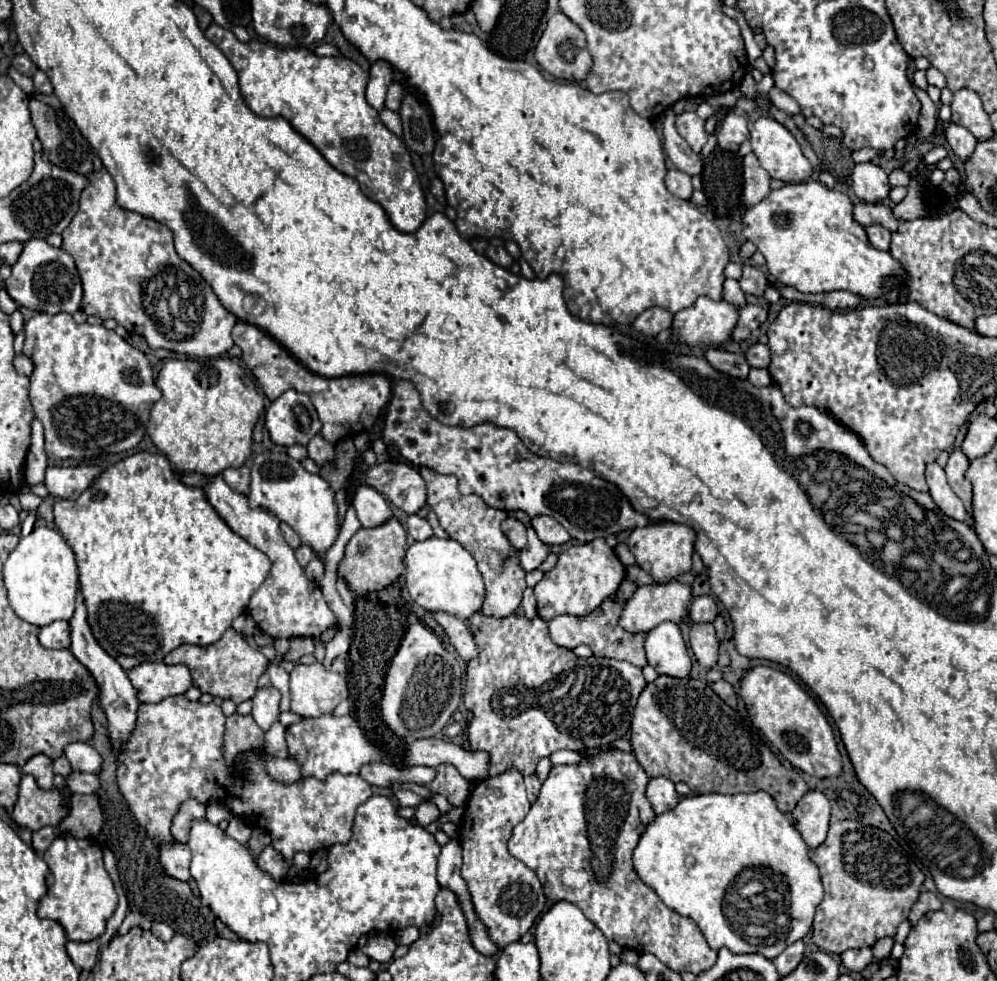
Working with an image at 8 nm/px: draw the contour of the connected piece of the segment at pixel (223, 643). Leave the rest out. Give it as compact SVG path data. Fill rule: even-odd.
M228 628L224 636L210 646L182 644L176 650L172 650L164 658L164 662L188 666L192 674L192 682L196 688L202 690L202 694L212 694L224 700L234 700L234 704L242 704L244 700L250 700L254 696L258 688L258 678L268 668L268 658L260 650L246 644L246 640L234 628Z

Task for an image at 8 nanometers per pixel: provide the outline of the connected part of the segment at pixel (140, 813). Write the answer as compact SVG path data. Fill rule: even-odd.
M170 696L158 704L140 704L138 726L134 730L134 738L130 738L130 746L126 746L126 754L122 754L122 758L118 758L118 786L120 786L122 796L126 798L132 814L136 816L140 826L146 828L146 832L152 840L158 842L158 838L172 838L170 814L174 814L174 806L178 806L178 802L182 802L182 798L194 796L202 804L206 804L208 800L222 802L222 792L224 792L226 808L234 816L244 818L250 826L252 826L252 820L256 820L256 826L266 828L272 836L272 846L286 858L288 864L292 864L292 858L296 852L314 854L322 848L350 842L356 808L372 796L372 788L366 780L362 780L360 776L352 776L352 774L350 776L334 774L334 778L330 778L330 782L318 782L316 778L306 778L306 780L298 780L298 782L286 786L286 784L274 782L264 772L264 762L254 752L246 754L246 760L248 760L252 772L244 780L234 770L228 770L224 766L224 758L220 752L222 738L224 738L224 714L222 714L220 706L216 706L216 704L188 702L184 696Z

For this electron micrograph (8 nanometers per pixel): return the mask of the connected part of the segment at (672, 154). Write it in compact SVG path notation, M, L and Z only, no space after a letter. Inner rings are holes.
M670 108L666 112L666 122L664 122L664 150L678 170L682 170L690 176L700 174L702 172L702 160L698 154L694 154L690 150L686 140L680 138L680 134L674 128L674 120L676 120L676 112Z

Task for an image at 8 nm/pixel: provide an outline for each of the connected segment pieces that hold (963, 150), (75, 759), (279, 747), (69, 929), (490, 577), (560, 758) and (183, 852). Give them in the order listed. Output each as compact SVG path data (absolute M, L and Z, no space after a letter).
M954 122L948 124L946 128L946 140L950 144L950 148L954 150L954 154L958 154L962 160L966 160L976 146L976 138L972 136L972 132L968 132L964 126L958 126Z
M88 742L68 744L64 748L64 756L68 758L72 770L80 770L80 772L96 774L100 770L100 764L102 764L100 754Z
M274 722L270 726L270 730L264 734L266 742L264 742L264 752L284 758L286 756L286 740L284 740L284 726L280 722Z
M58 836L44 852L44 860L50 868L46 884L48 892L38 902L38 916L52 918L62 924L68 940L88 942L104 934L108 918L114 914L118 896L110 876L104 870L102 850L94 840L80 840L72 836Z
M420 468L420 474L428 488L428 506L436 512L440 526L448 536L460 542L478 562L478 570L484 578L486 598L482 604L482 614L494 618L510 616L522 602L522 592L526 588L522 568L518 566L518 550L514 550L508 538L500 530L500 522L508 516L504 510L494 510L482 502L478 496L462 496L458 492L458 480L454 476L434 474L430 468Z
M559 750L549 756L553 765L574 765L582 760L584 754L581 752Z
M178 840L158 842L158 854L160 854L160 864L168 876L182 880L182 882L190 878L190 872L188 872L190 848L186 844Z

